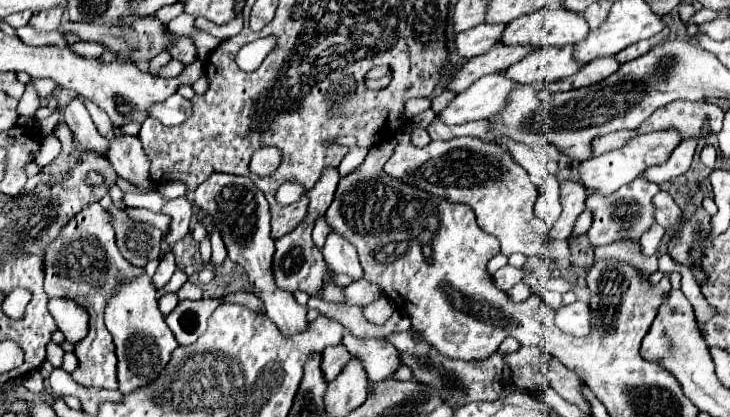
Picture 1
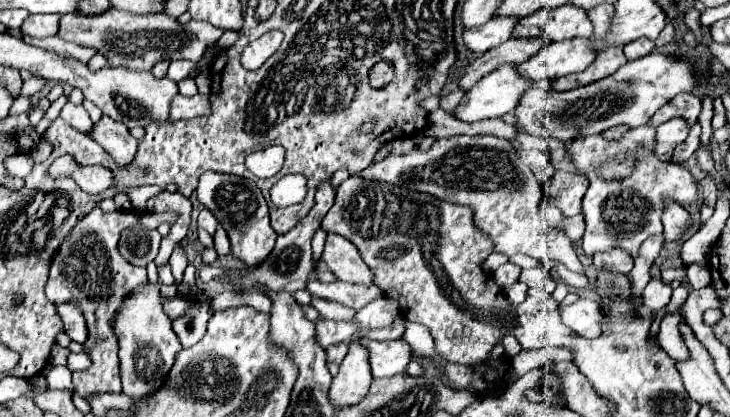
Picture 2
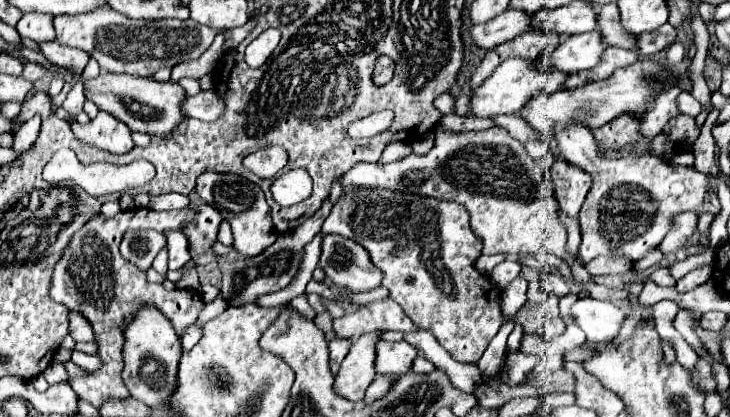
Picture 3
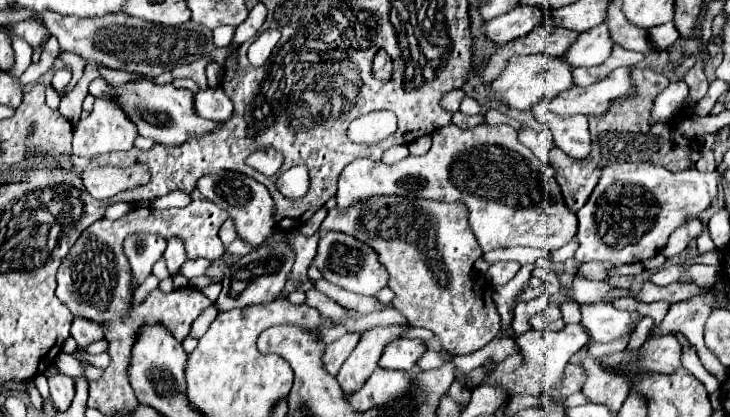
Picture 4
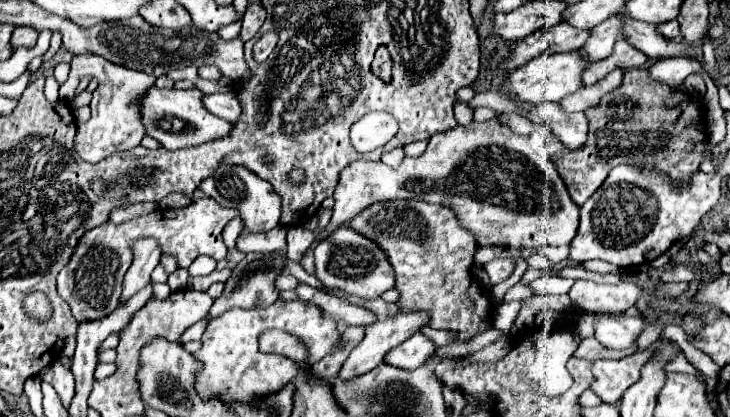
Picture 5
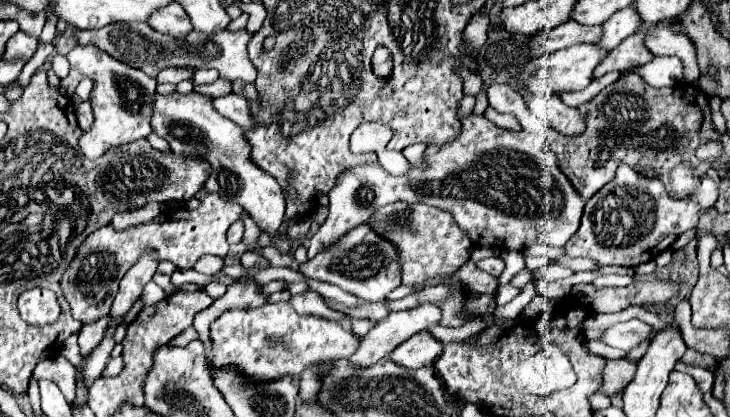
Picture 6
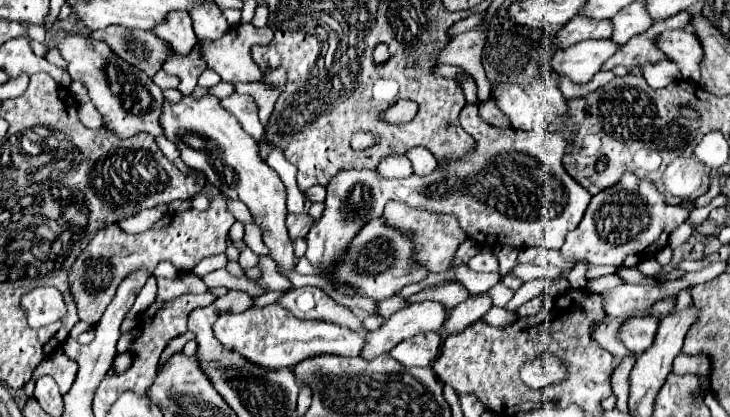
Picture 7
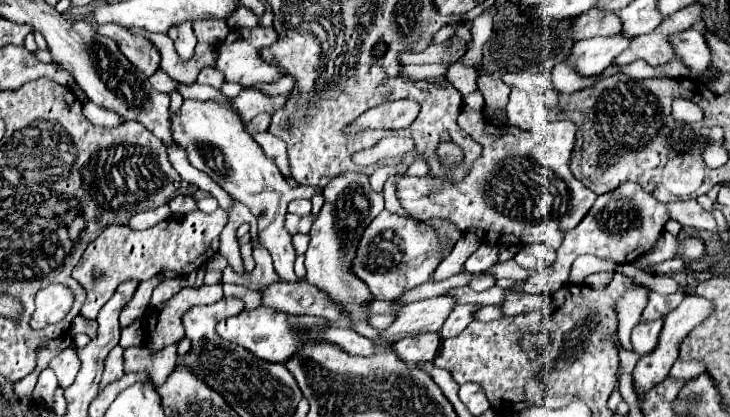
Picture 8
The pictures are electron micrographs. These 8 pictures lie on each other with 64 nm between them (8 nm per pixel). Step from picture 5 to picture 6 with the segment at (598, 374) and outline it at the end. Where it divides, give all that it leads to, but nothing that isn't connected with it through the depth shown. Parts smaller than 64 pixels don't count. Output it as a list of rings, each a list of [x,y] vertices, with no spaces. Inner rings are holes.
[[[608,360],[608,366],[604,368],[604,384],[602,392],[606,396],[614,396],[622,386],[626,386],[636,372],[636,364],[622,360]]]

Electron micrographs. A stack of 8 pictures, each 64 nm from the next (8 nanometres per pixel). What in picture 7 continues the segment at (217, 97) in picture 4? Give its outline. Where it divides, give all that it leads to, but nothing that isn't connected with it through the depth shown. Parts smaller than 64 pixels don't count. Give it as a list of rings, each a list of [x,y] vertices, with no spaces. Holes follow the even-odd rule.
[[[234,92],[232,96],[222,100],[222,106],[238,118],[242,128],[256,141],[262,139],[265,130],[258,118],[258,104],[252,96],[244,96],[244,94]]]

